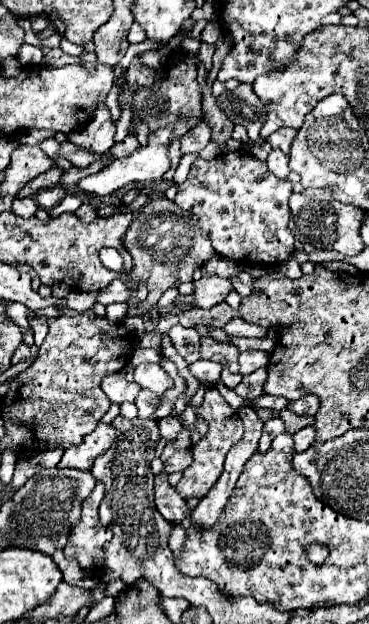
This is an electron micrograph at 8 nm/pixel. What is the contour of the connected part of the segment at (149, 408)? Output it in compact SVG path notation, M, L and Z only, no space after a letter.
M140 390L136 396L136 406L140 418L152 418L154 410L160 406L160 396L150 390Z

